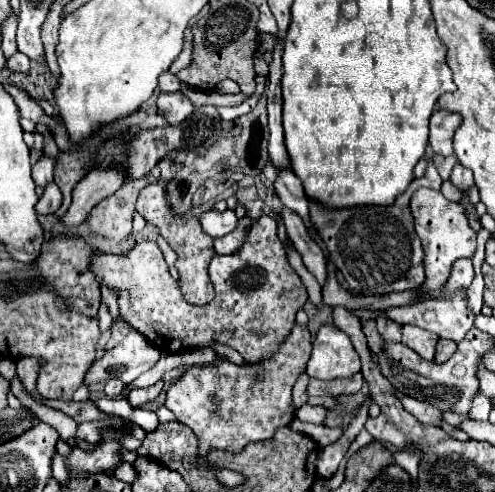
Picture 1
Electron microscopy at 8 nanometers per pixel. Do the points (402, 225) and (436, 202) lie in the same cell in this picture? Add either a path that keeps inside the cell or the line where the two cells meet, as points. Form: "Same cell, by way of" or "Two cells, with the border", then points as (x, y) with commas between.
Two cells, with the border (424, 259), (424, 248), (420, 238), (416, 235), (414, 220), (410, 211), (410, 201), (412, 195), (419, 188), (433, 189), (440, 192)

